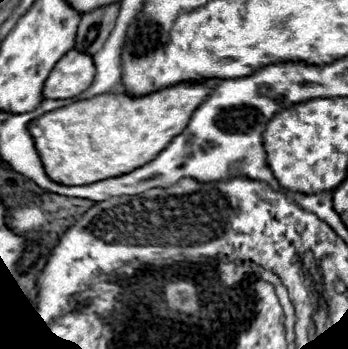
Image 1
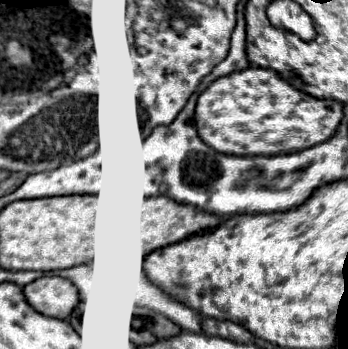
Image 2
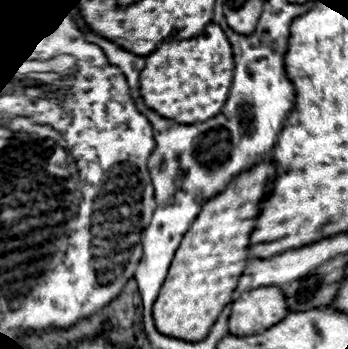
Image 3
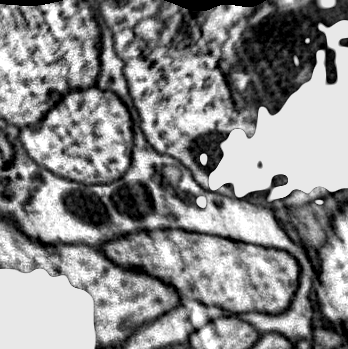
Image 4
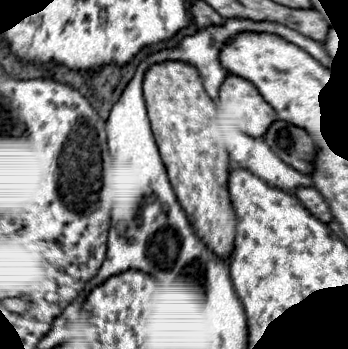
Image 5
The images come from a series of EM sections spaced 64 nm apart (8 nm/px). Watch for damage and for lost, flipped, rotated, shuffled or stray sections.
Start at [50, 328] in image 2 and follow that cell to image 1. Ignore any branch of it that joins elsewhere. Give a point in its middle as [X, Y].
[42, 37]

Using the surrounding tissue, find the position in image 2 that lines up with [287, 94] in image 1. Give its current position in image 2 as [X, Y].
[264, 170]

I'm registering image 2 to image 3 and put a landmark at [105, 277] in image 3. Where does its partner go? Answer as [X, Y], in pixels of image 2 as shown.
[18, 147]

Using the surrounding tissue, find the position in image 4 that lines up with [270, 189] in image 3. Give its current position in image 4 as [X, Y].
[133, 264]

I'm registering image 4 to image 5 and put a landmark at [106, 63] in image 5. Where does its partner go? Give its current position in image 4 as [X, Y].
[315, 233]

